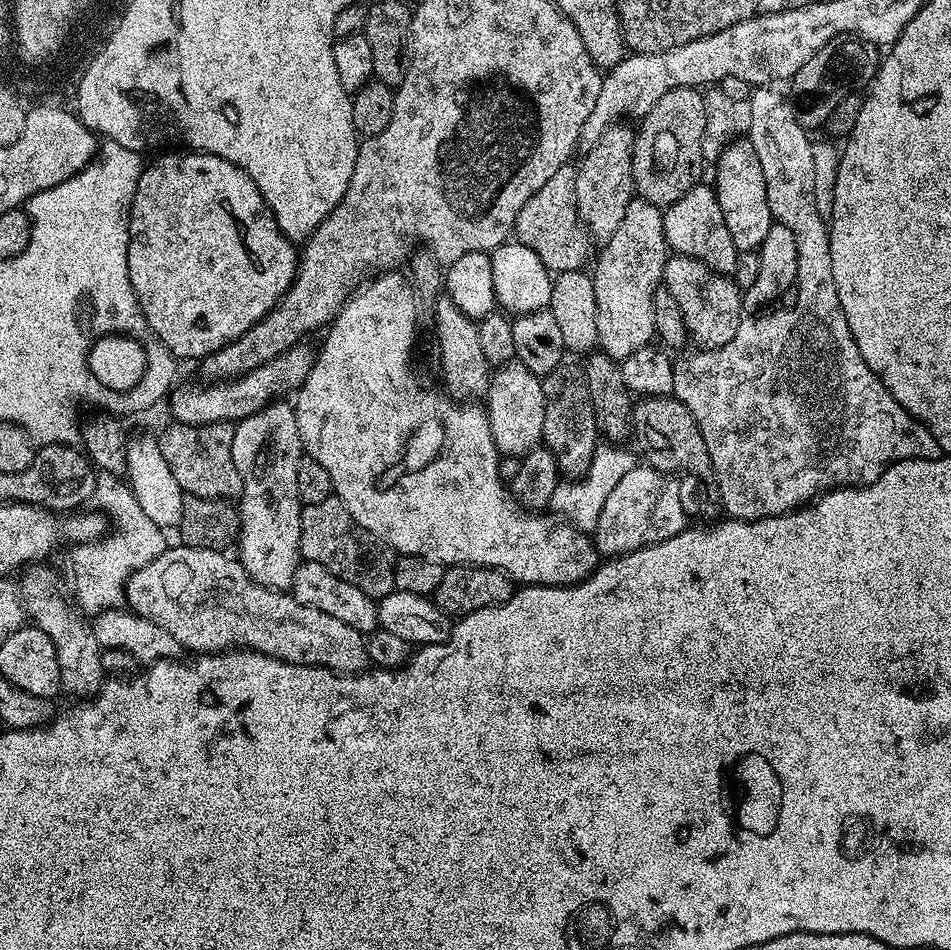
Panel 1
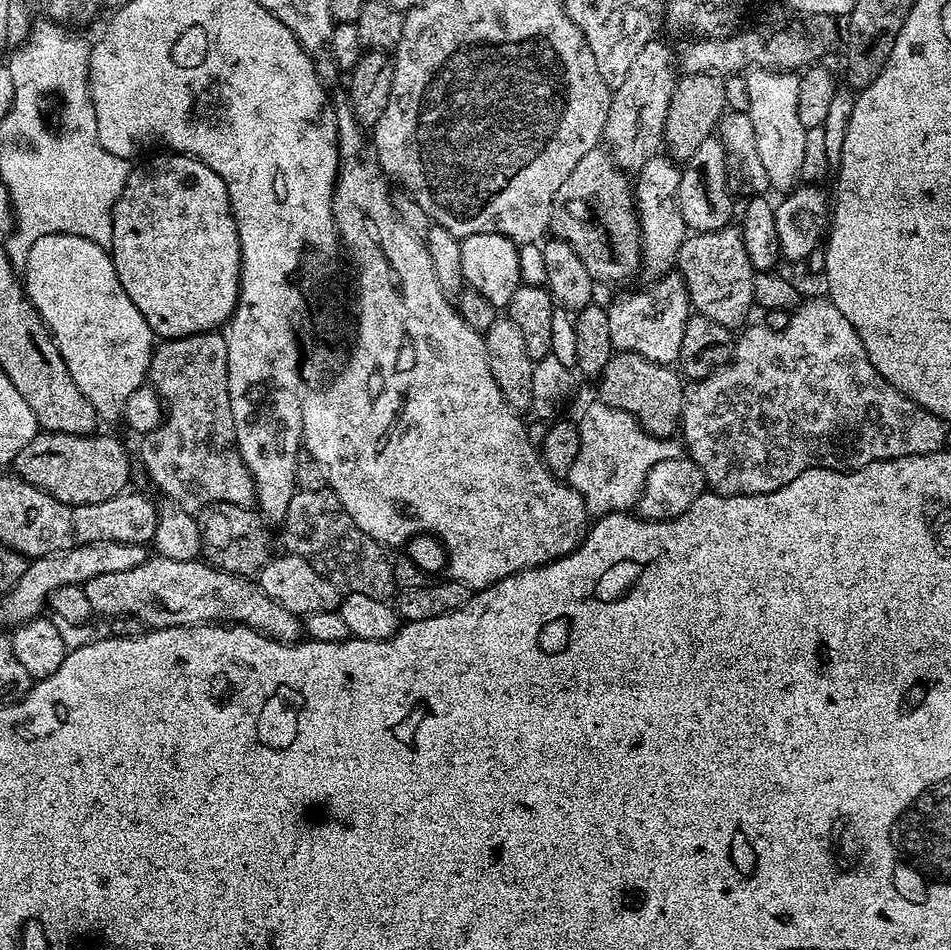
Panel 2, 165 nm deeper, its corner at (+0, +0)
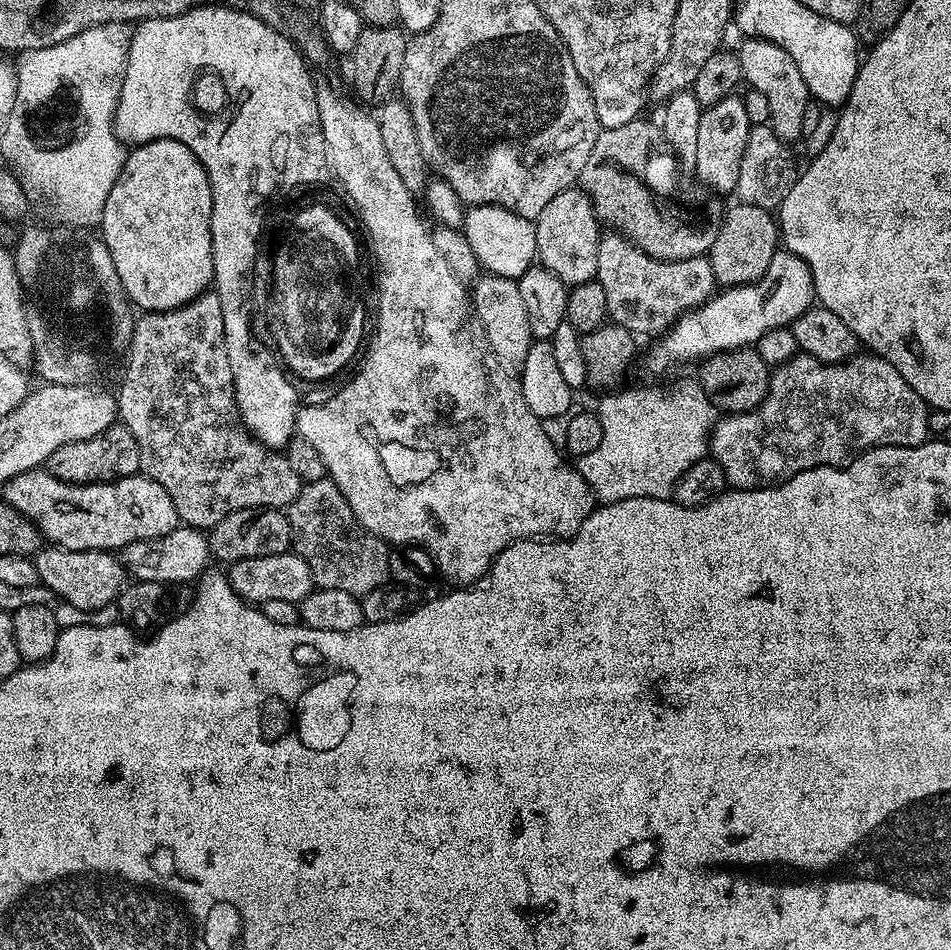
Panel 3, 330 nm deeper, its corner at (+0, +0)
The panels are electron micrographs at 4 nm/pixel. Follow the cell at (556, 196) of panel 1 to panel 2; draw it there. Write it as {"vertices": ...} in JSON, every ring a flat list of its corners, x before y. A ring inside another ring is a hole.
{"vertices":[[597,146,570,170,570,178,558,186,552,203,550,232,557,240,574,246,593,281,624,280,641,265,640,220,636,216,634,188,629,177]]}

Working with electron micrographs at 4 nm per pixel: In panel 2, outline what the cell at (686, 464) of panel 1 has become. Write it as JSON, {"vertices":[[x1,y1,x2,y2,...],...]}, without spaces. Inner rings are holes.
{"vertices":[[616,352,598,377,599,403,626,410,652,436,672,438,680,428,684,409,685,381,675,367,642,358,642,354]]}

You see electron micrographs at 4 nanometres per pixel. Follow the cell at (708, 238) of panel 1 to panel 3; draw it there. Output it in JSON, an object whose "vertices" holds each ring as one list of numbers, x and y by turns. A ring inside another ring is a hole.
{"vertices":[[739,95,722,98,716,104,707,105,701,111,698,122,698,162,695,175,700,176,699,183,717,194,735,193,738,186,738,174,742,170,742,154,746,154,746,138,752,129,752,123,746,118,746,106]]}

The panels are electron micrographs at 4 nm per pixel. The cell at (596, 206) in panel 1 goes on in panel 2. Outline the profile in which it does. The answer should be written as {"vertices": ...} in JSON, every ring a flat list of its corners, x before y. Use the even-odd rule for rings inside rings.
{"vertices":[[654,38,650,42,646,42,646,46,642,46,642,50,638,50,638,54,634,57,634,62,630,66,630,70,626,70,626,78,622,78,620,85,615,88,612,94,612,101,610,102,610,110,606,114,606,126,604,127,604,135,602,137,603,143,606,145,607,151,610,153,613,162,619,166,625,173,635,174,639,172,642,166,646,166,646,162,650,162,650,158,654,158,661,151,664,144,664,127,666,126,666,114,670,110,670,98,676,89,676,82,678,79,678,64,674,59,674,52,672,56,672,48,668,44,663,44,660,38]]}

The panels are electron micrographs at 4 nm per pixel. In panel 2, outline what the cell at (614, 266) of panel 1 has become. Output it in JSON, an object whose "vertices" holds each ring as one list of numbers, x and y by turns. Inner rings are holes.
{"vertices":[[658,154,646,162,634,176,634,199,636,202,636,216,640,220,640,255,642,268,649,272,649,277,659,278,667,276,673,271,676,263,676,255,682,246,686,235,686,225,682,218,682,210,678,202,678,190,680,189,681,165,673,160,671,155]]}

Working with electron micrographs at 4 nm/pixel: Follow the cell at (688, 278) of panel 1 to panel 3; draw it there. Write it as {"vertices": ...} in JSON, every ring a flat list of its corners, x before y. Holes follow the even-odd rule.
{"vertices":[[733,203,724,213,724,221,718,230,718,238,714,238,714,246,707,252,710,266,714,270,717,285,724,288,736,288,740,284,753,284,770,266,770,258,778,251,782,237,778,227,778,220,769,209,750,206,749,204]]}

